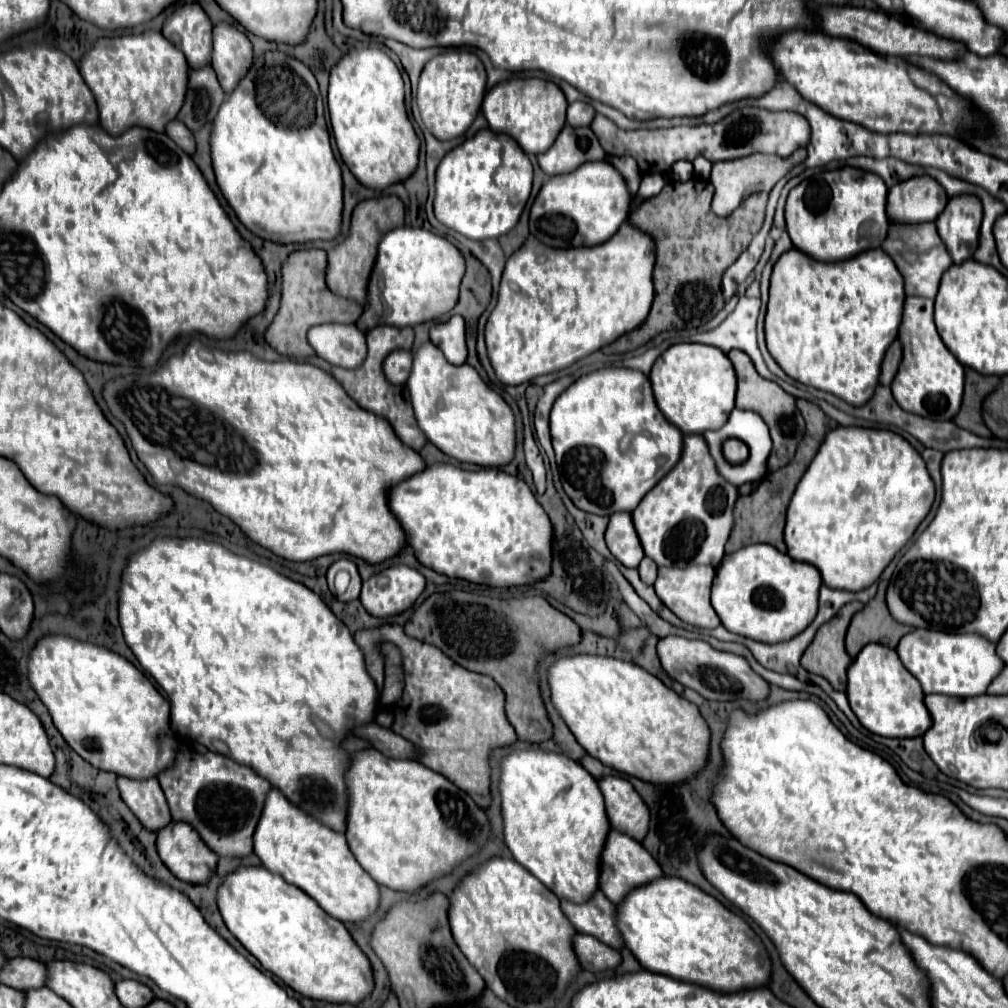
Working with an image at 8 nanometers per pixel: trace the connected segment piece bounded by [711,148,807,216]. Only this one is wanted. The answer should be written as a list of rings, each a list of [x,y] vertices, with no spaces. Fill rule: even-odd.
[[[797,148],[791,156],[781,158],[781,156],[769,156],[769,154],[751,154],[739,160],[729,160],[729,162],[715,162],[711,170],[711,184],[715,186],[715,196],[713,196],[713,212],[717,216],[729,216],[749,194],[757,190],[769,192],[797,162],[803,162],[807,158],[805,148]]]

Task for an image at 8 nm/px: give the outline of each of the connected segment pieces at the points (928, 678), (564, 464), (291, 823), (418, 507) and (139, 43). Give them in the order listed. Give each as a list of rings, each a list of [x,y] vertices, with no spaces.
[[[913,630],[897,646],[903,666],[921,682],[925,694],[979,696],[987,692],[989,682],[1003,670],[995,644],[981,634],[947,634],[937,630]]]
[[[603,368],[573,382],[553,404],[551,438],[563,490],[577,508],[599,516],[637,508],[643,496],[677,464],[683,450],[683,432],[669,424],[657,408],[649,378],[629,368]]]
[[[275,788],[267,794],[265,810],[255,830],[255,854],[267,870],[279,874],[285,882],[299,886],[317,900],[327,914],[341,922],[363,922],[379,908],[379,884],[355,860],[345,836],[329,830],[315,818],[307,818],[305,812],[299,812]]]
[[[435,464],[393,486],[389,506],[405,528],[417,560],[439,574],[493,588],[527,586],[551,574],[553,526],[521,478],[497,468],[469,472]]]
[[[159,32],[99,38],[81,58],[79,70],[97,100],[101,128],[113,136],[123,134],[131,126],[165,132],[165,126],[177,118],[185,100],[189,66],[181,50]]]

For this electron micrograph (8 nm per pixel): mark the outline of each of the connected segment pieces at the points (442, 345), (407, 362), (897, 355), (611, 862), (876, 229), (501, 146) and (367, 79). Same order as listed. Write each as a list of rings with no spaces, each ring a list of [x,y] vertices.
[[[451,316],[447,322],[433,324],[431,342],[445,354],[451,364],[465,364],[467,342],[465,342],[465,322],[461,316]]]
[[[395,350],[385,360],[385,376],[393,384],[405,384],[413,366],[413,356],[409,350]]]
[[[895,340],[889,350],[885,352],[885,358],[883,358],[883,364],[881,364],[881,374],[879,374],[879,384],[883,386],[889,386],[893,376],[897,374],[897,366],[901,362],[901,344],[899,340]]]
[[[611,830],[605,842],[605,850],[601,854],[601,890],[613,904],[621,904],[631,890],[645,886],[661,876],[663,876],[661,866],[657,866],[655,858],[643,848],[641,842],[629,838],[627,834]]]
[[[843,166],[837,170],[823,170],[815,174],[813,178],[803,180],[799,186],[795,186],[789,196],[787,196],[787,206],[785,206],[785,224],[787,224],[787,234],[793,242],[793,246],[811,258],[817,258],[821,262],[837,262],[851,258],[853,254],[859,254],[861,250],[869,248],[879,248],[881,242],[885,240],[889,220],[887,220],[887,186],[877,178],[877,174],[853,168],[853,166]]]
[[[479,130],[473,138],[455,146],[445,154],[437,168],[437,196],[435,196],[435,216],[447,228],[471,238],[471,240],[487,240],[499,238],[507,234],[519,220],[527,198],[531,194],[533,182],[533,166],[521,146],[507,134],[499,134],[493,130]]]
[[[361,48],[343,56],[331,70],[327,108],[339,154],[363,186],[385,190],[417,170],[419,138],[405,110],[403,78],[385,52]]]

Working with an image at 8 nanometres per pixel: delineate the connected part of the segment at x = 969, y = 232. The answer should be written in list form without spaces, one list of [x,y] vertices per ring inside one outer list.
[[[973,194],[951,196],[935,224],[955,264],[969,260],[977,248],[981,226],[981,200]]]

